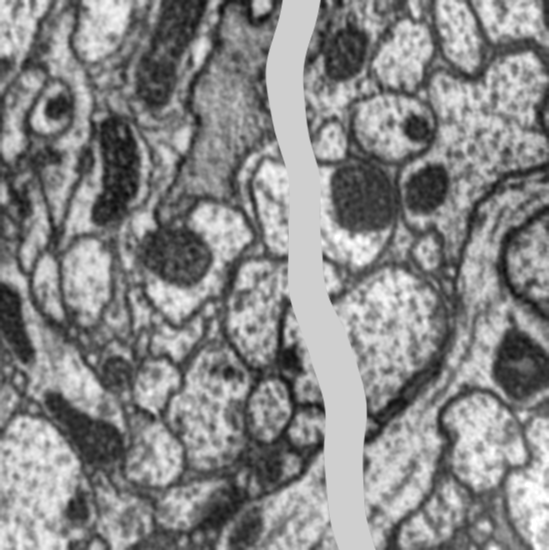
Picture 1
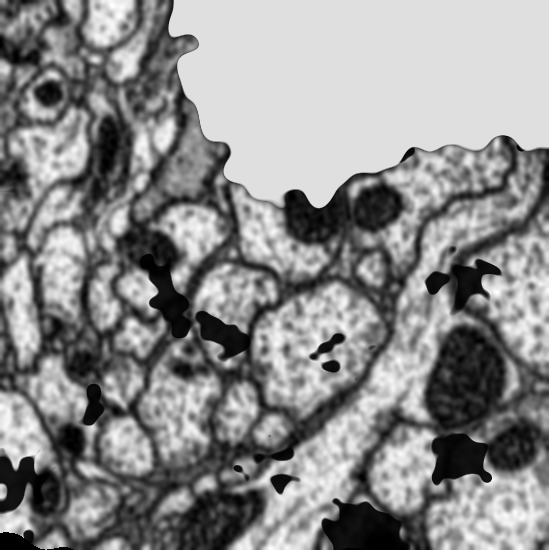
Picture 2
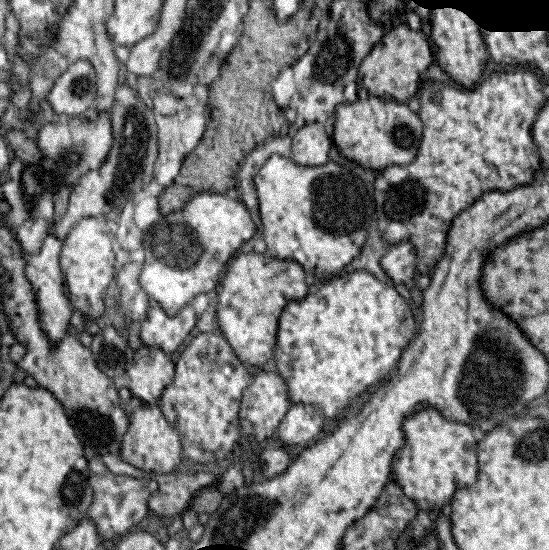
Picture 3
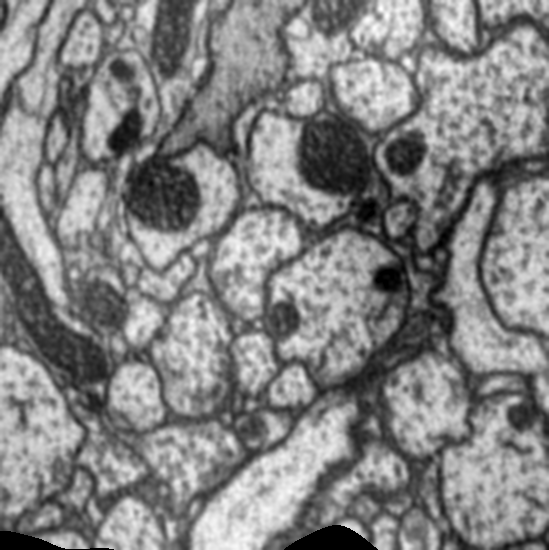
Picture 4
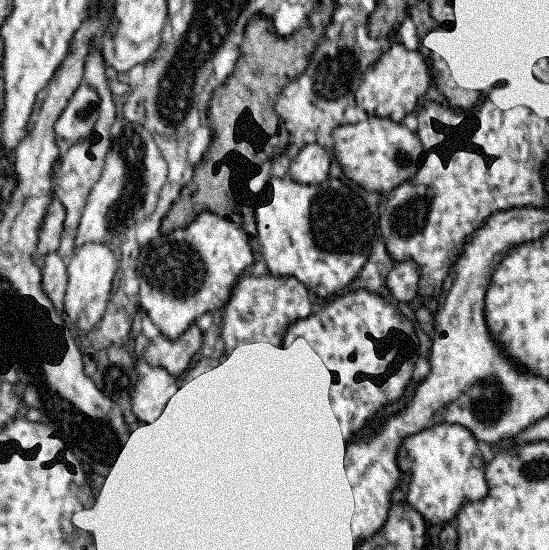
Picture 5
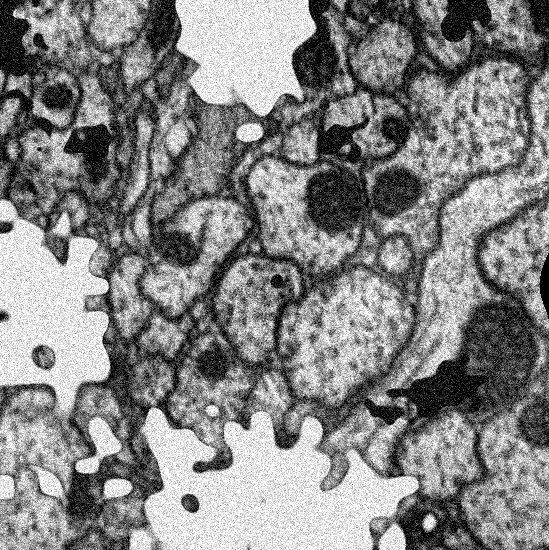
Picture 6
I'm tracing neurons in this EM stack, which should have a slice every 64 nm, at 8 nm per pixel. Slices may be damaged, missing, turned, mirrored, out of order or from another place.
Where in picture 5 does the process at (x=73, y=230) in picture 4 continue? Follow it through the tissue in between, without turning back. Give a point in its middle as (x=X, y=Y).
(x=91, y=269)

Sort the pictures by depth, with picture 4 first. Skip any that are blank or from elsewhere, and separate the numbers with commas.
4, 5, 1, 3, 2, 6

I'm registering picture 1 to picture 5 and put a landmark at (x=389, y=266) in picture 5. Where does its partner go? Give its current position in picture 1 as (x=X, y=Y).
(x=414, y=237)

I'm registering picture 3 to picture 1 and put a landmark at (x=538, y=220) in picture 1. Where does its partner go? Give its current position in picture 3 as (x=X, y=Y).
(x=517, y=239)

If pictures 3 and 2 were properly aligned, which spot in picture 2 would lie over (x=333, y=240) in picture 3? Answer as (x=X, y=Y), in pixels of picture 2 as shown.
(x=306, y=245)

